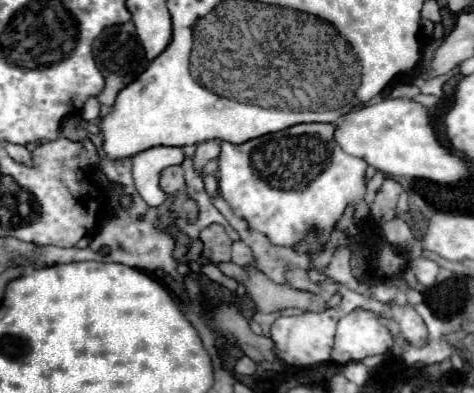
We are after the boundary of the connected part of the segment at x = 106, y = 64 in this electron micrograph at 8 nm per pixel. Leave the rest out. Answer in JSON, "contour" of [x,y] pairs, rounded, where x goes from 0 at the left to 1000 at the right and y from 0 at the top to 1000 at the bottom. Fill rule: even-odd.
{"contour":[[[281,56],[217,76],[213,92],[196,107],[196,142],[200,142],[200,158],[213,178],[213,188],[222,193],[222,229],[205,244],[209,260],[222,265],[222,270],[238,270],[243,244],[314,168],[314,158],[306,148],[306,127],[302,127],[302,117],[297,117],[297,107],[285,87]]]}

